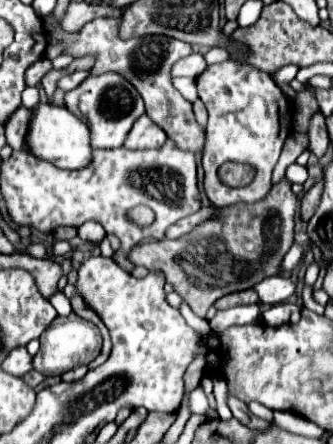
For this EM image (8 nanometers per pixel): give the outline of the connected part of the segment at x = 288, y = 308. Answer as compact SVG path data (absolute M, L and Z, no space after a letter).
M284 302L284 304L278 304L278 306L272 306L268 310L264 310L264 322L266 326L282 326L290 320L290 314L296 310L296 306L292 306L290 302Z

